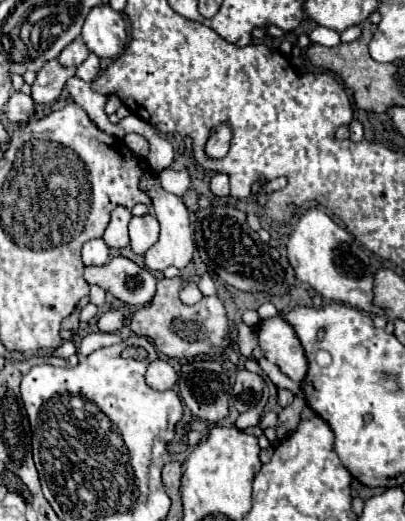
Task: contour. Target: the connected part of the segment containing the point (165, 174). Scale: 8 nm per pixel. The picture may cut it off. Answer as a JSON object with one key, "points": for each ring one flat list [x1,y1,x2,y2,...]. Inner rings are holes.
{"points":[[163,169,159,173,159,179,161,179,161,185,165,191,171,191,173,195,179,195,183,197,185,191,189,189,191,181,189,181,188,170,173,171,173,169]]}

